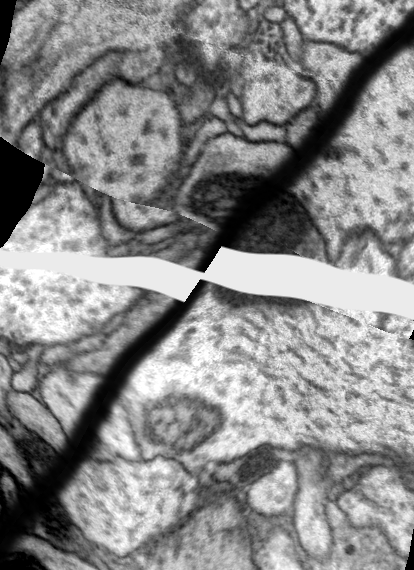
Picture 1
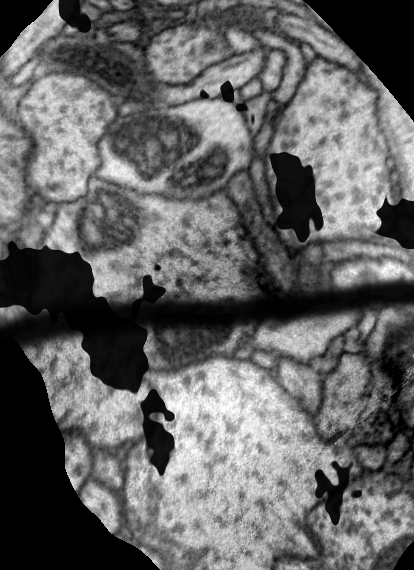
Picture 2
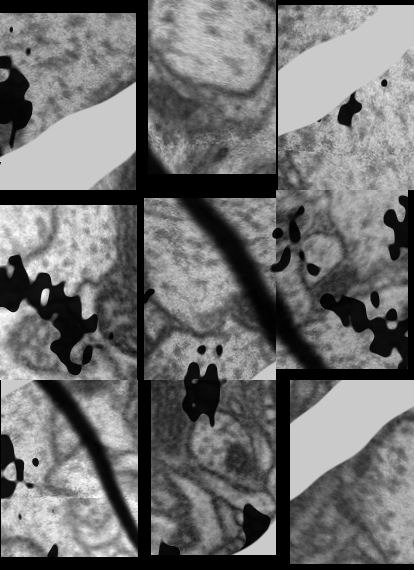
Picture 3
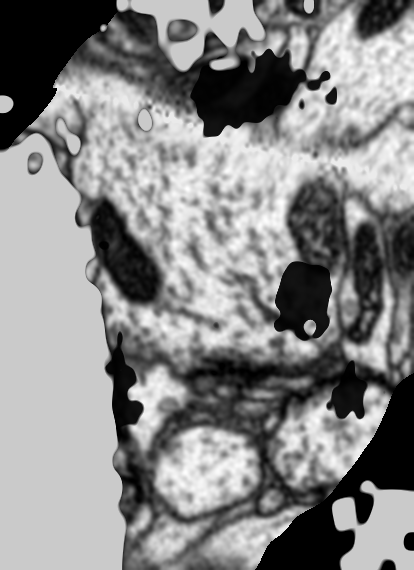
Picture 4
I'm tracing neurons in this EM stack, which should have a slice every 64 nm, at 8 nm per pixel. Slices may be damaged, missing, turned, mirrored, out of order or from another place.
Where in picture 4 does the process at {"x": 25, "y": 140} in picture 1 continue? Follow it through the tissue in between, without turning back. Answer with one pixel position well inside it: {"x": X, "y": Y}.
{"x": 273, "y": 499}

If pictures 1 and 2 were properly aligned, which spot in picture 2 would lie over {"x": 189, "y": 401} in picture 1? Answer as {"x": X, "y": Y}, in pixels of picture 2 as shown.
{"x": 116, "y": 244}

